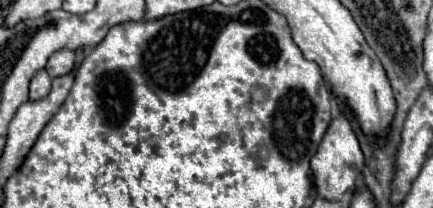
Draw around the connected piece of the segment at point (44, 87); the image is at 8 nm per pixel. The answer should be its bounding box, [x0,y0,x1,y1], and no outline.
[29,69,51,101]

